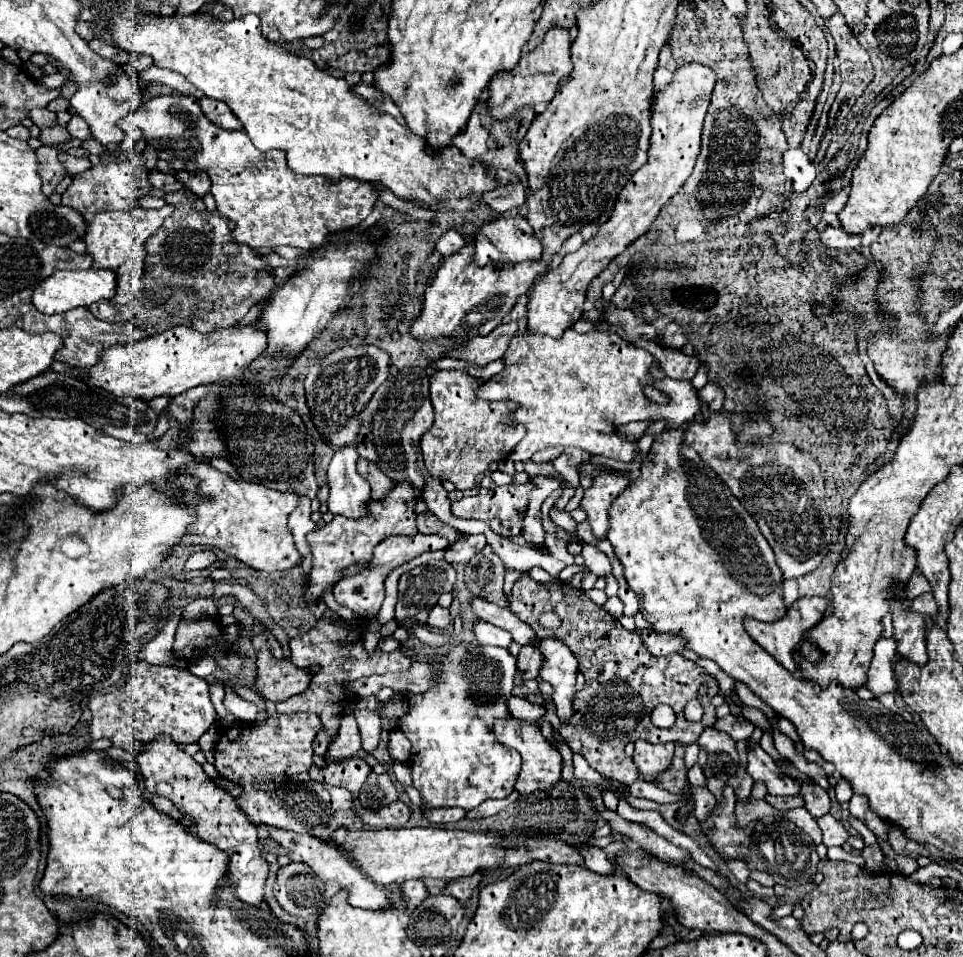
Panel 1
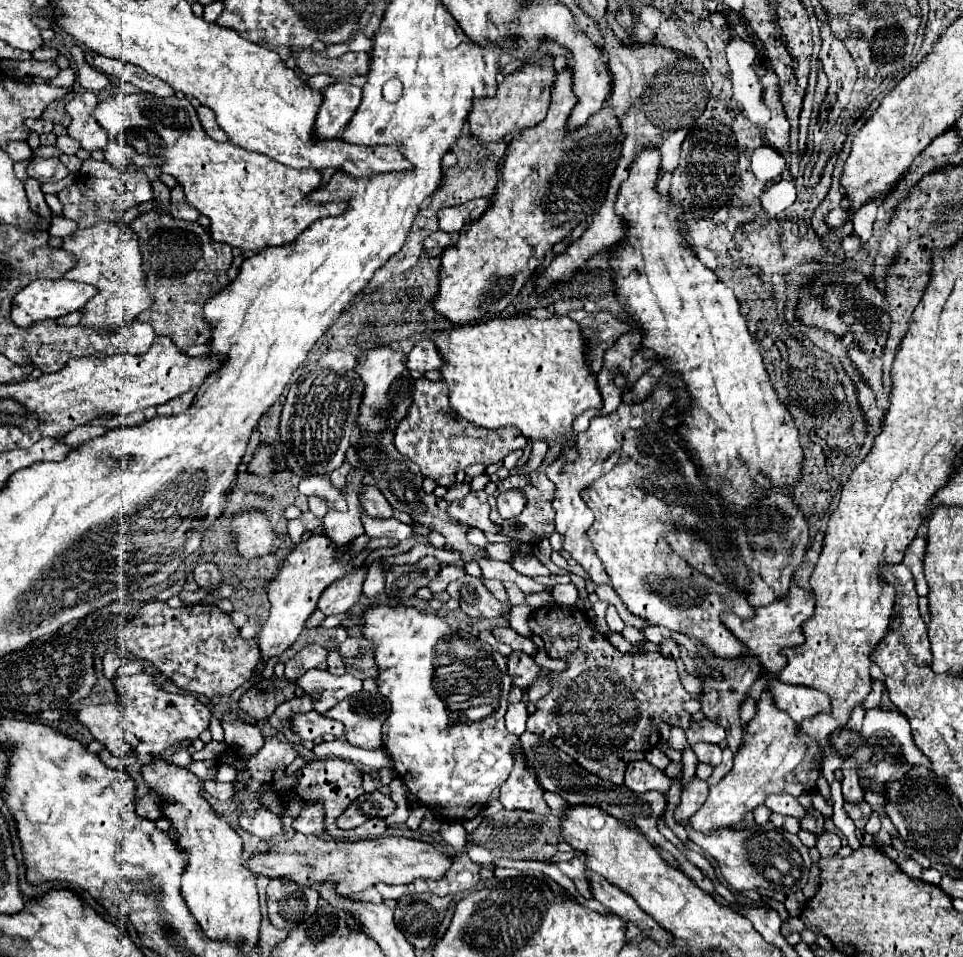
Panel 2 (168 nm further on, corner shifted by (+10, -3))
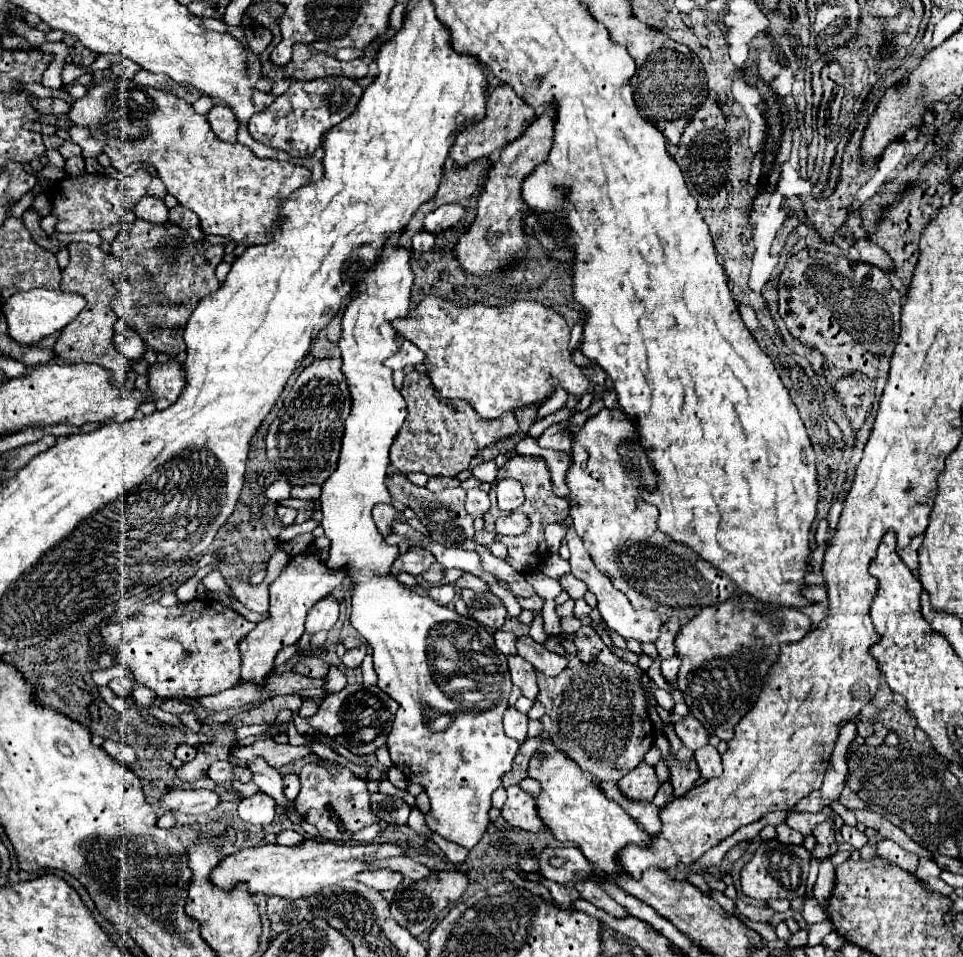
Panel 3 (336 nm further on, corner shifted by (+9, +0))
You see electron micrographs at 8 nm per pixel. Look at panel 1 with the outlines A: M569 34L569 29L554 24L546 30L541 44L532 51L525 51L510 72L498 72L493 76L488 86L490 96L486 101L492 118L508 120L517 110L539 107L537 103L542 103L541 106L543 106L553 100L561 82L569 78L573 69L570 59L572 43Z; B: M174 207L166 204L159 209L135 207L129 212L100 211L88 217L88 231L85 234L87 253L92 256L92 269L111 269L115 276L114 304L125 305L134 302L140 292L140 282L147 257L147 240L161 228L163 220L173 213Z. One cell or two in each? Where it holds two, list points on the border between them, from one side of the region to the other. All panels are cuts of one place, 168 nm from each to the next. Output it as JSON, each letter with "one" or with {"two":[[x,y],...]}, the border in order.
{"A":"one","B":"one"}

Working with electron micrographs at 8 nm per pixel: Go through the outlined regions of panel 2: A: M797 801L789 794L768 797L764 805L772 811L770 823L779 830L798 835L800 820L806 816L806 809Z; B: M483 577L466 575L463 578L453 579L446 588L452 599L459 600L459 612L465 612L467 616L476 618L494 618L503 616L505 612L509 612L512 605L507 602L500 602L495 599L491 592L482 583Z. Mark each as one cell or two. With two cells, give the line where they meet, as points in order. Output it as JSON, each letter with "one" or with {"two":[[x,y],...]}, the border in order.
{"A":{"two":[[772,813],[791,815],[799,821]]},"B":"one"}

